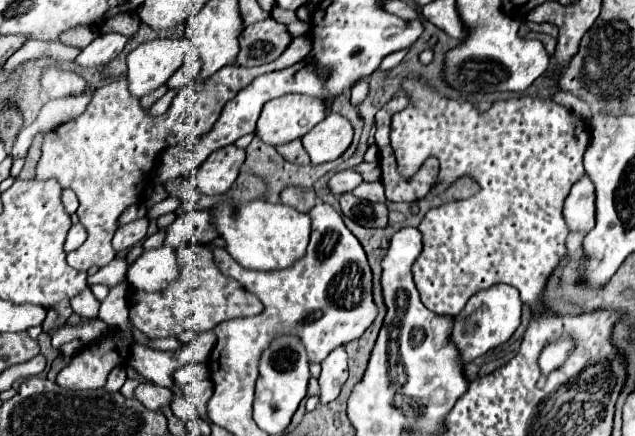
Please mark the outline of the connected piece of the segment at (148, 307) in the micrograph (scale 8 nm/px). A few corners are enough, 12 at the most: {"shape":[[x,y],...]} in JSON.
{"shape":[[184,246],[180,280],[128,296],[148,338],[208,332],[262,302],[212,256]]}

